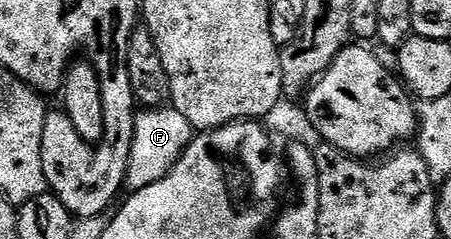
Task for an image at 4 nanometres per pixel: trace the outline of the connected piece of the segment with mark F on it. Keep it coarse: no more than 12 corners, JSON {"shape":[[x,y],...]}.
{"shape":[[174,106],[143,108],[129,129],[127,183],[161,182],[191,145]]}

